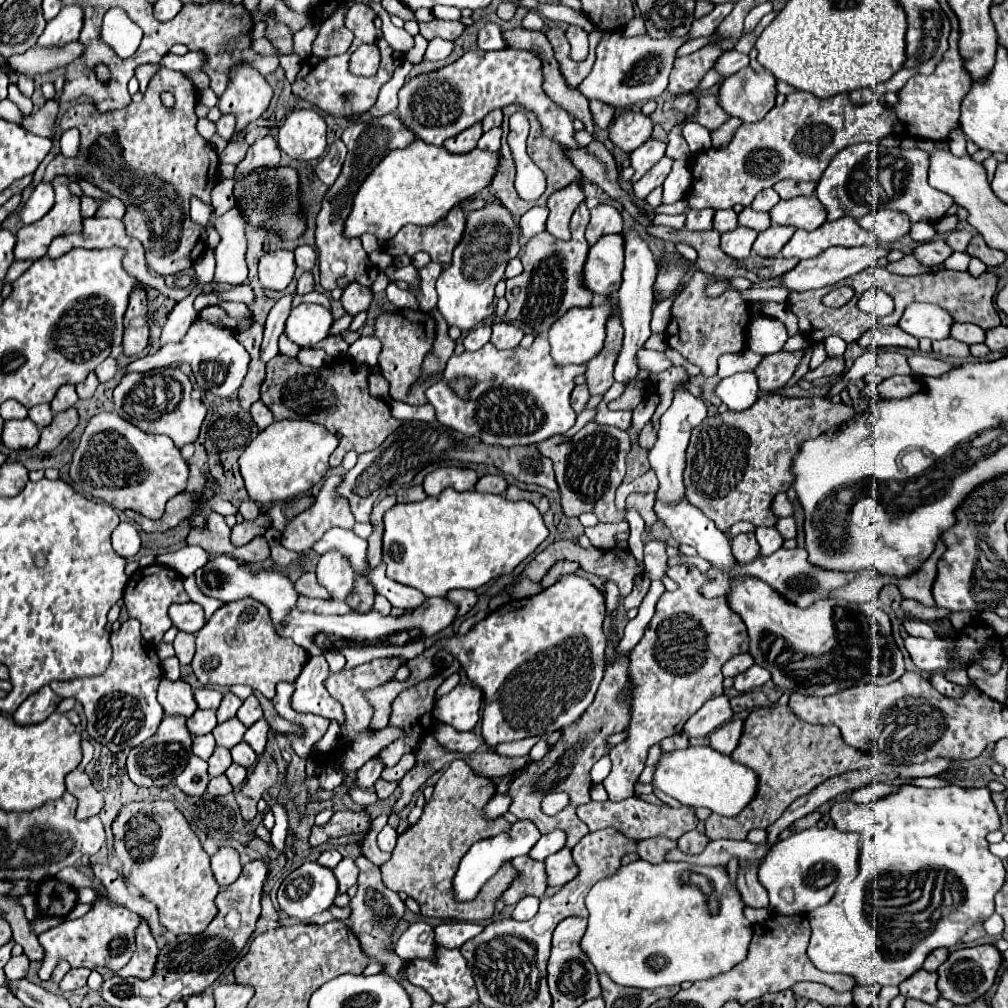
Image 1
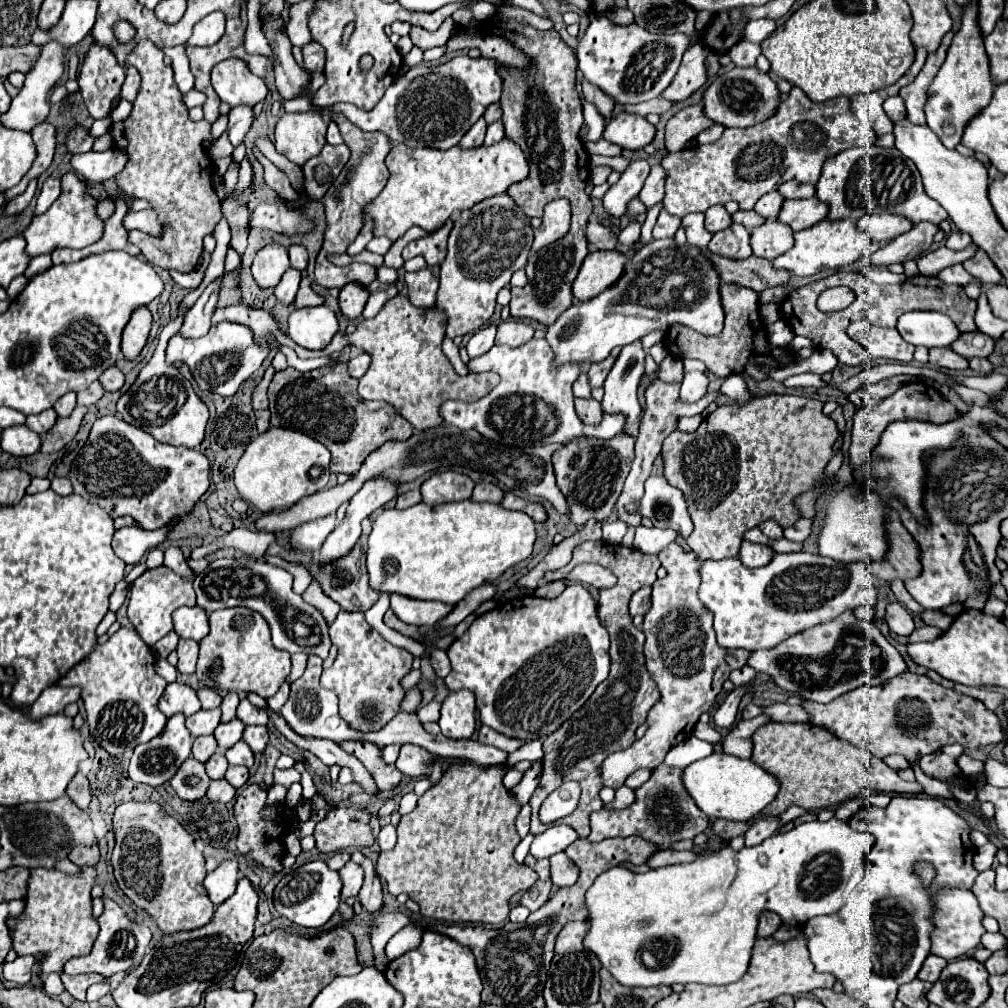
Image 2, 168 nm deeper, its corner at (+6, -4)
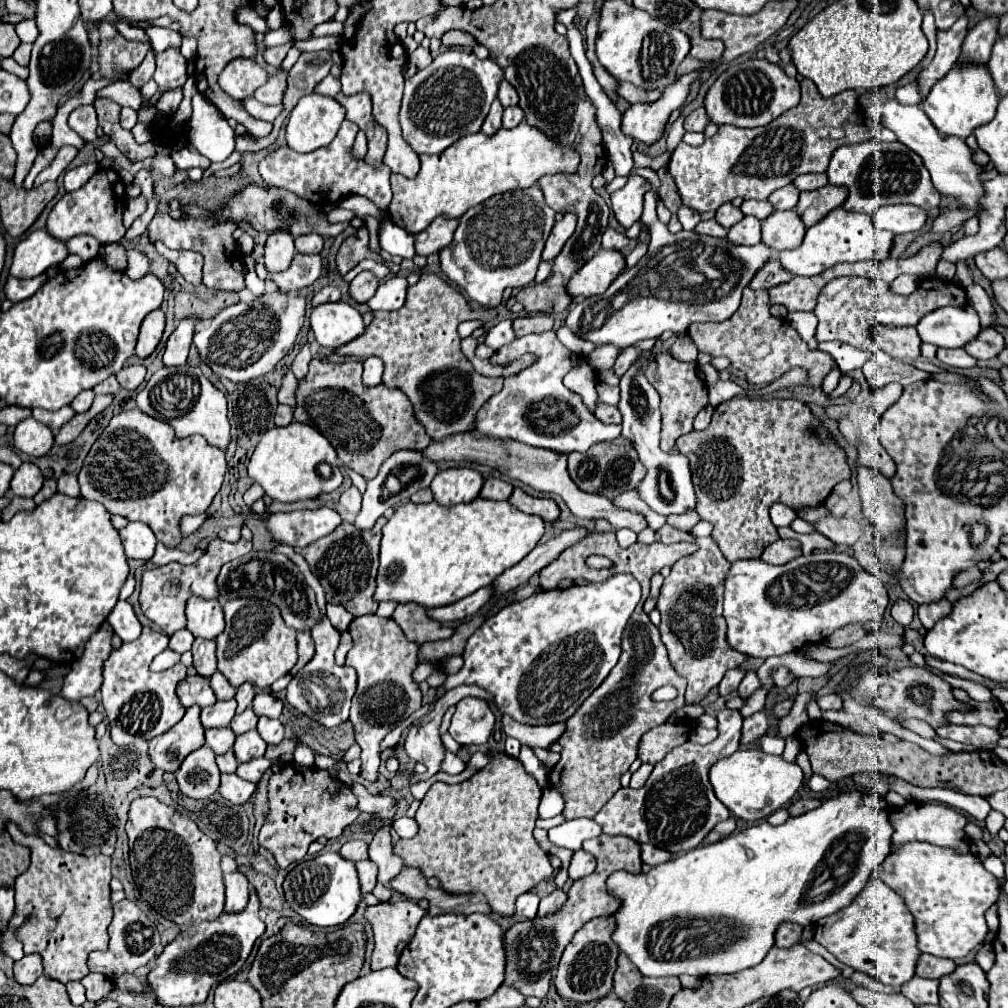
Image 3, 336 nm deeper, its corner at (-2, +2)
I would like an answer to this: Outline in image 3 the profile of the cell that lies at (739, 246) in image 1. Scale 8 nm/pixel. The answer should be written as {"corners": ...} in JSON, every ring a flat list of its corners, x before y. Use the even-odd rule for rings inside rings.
{"corners":[[745,216,735,226,729,228,727,240,735,244,743,244,743,246,759,244,761,242,761,222,755,216]]}

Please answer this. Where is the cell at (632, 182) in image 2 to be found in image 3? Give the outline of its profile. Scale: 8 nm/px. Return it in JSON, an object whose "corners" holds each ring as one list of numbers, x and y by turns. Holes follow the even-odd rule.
{"corners":[[629,174,627,184,611,194,611,210,615,212,615,218,621,226,629,228,633,222,641,218,645,190,651,190,649,180,637,174]]}

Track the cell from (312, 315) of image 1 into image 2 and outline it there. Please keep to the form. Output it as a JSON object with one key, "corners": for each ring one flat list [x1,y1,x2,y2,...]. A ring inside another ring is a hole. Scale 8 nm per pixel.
{"corners":[[329,306,301,308,289,316,289,338,309,350,323,350,337,330,339,322]]}

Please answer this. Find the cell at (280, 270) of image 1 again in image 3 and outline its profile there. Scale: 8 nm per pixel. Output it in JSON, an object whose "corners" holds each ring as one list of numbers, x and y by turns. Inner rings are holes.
{"corners":[[273,232,265,242,263,264,269,272,283,272,295,254,293,236,287,232]]}

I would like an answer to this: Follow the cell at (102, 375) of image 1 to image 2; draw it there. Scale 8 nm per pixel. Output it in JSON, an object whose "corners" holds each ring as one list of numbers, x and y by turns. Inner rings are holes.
{"corners":[[113,366,113,368,107,368,107,372,101,374,99,382,103,384,105,390,117,392,117,390,121,390,121,386,125,384,125,374,123,374,117,366]]}

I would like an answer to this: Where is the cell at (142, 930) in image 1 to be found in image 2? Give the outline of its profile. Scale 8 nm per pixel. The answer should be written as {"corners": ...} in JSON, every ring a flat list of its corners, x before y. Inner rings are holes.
{"corners":[[61,974,61,980,67,988,67,992,75,998,75,1000,81,1000,85,1002,85,992,91,984,95,982,105,982,105,978,97,976,97,974,79,974,79,976,69,976,69,974]]}

